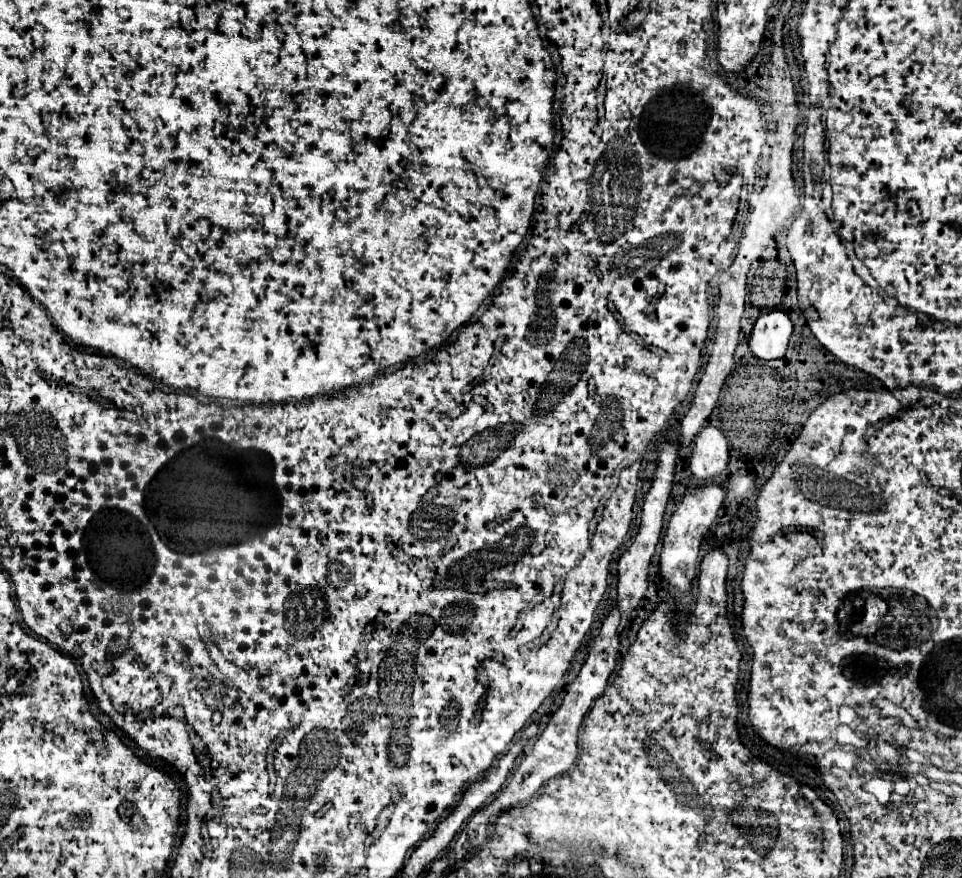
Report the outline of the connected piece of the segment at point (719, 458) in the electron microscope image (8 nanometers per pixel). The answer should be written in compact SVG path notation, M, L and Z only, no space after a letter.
M705 426L693 440L691 472L701 480L717 480L729 466L729 444L715 426Z

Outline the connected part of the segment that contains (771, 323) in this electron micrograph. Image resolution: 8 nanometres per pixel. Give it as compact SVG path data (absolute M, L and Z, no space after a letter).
M773 310L755 322L749 338L751 352L761 360L783 358L791 334L793 322L789 320L789 314L783 310Z

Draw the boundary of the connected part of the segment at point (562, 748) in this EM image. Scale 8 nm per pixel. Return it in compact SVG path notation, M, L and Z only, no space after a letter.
M613 610L607 620L603 622L599 636L595 638L591 650L589 650L589 658L585 660L579 676L575 678L575 682L569 686L559 710L551 716L551 720L547 722L543 734L537 738L537 742L533 744L531 752L527 752L521 760L521 764L515 768L515 772L509 778L509 784L501 790L501 798L503 798L503 808L507 806L515 806L521 802L529 802L533 798L533 794L551 778L567 772L573 762L577 760L577 734L579 734L579 726L583 722L583 716L589 712L591 702L601 696L601 692L607 686L607 680L611 676L611 672L615 670L615 660L617 660L617 648L619 648L619 638L617 638L617 626L619 626L619 612Z

